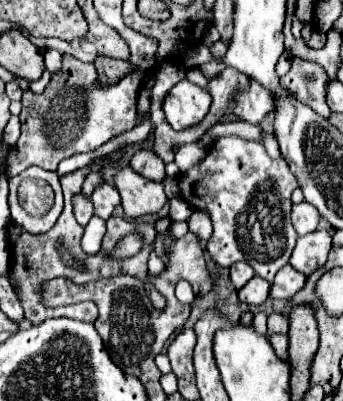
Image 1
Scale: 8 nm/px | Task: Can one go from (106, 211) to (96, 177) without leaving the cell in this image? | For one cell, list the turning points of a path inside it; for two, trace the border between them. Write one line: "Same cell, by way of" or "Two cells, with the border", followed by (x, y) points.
Two cells, with the border (91, 198), (92, 192), (94, 192), (94, 190), (96, 190), (96, 188), (99, 185), (105, 182)

